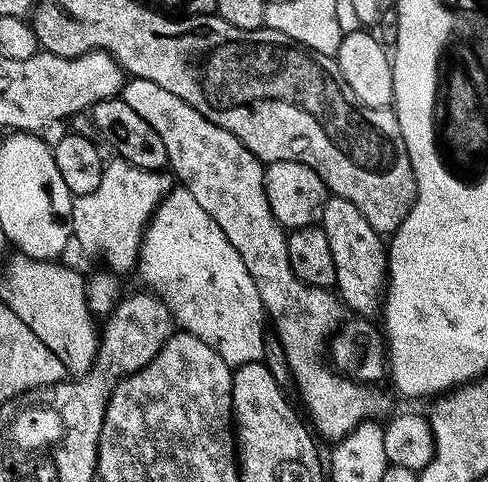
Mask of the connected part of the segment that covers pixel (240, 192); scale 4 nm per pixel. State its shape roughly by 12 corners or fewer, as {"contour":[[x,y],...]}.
{"contour":[[155,82],[119,96],[219,222],[322,441],[389,400],[323,359],[336,291],[292,272],[266,165]]}

